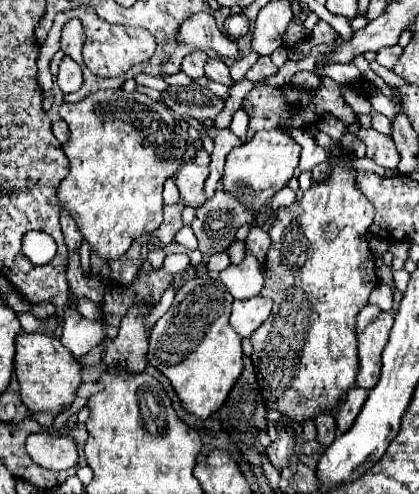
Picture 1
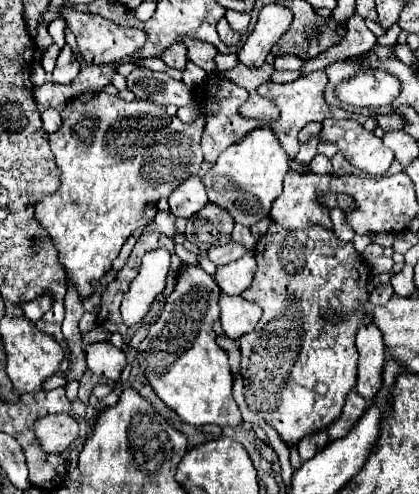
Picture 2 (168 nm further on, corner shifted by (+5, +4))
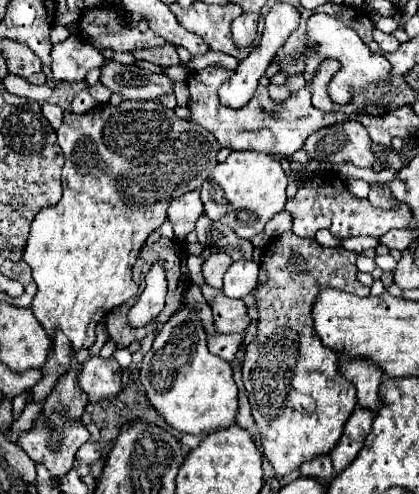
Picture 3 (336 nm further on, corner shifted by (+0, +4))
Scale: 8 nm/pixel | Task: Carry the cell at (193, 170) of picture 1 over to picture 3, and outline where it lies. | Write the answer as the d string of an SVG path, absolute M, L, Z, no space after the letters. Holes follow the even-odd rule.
M199 190L187 192L171 202L167 210L167 218L173 224L177 240L185 240L185 236L195 230L195 222L201 214L203 214L203 204L199 198Z

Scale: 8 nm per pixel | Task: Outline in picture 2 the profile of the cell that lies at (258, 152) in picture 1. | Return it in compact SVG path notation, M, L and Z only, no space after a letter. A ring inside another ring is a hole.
M256 128L218 156L210 180L204 180L208 200L230 212L236 224L252 226L270 214L272 202L282 194L282 180L290 170L288 162L290 158L274 132L270 128Z

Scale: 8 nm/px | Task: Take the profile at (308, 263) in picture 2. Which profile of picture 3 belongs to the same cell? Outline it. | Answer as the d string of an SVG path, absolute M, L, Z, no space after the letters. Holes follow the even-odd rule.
M283 232L277 238L271 238L265 246L261 266L267 272L267 280L257 288L255 300L259 310L257 336L245 350L243 362L243 382L253 408L253 418L257 428L263 434L263 454L273 464L277 476L285 476L301 466L303 460L319 456L319 452L329 452L343 434L343 426L349 414L355 410L355 386L347 378L339 376L339 358L341 354L327 348L315 332L311 308L315 298L323 288L337 288L357 296L367 296L369 286L357 280L355 252L345 248L323 248L317 240L299 238L293 232Z

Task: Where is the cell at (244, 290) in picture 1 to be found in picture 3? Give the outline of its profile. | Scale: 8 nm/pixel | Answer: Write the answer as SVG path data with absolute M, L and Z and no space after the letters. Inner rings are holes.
M237 260L225 272L223 292L229 298L245 298L257 286L259 264L255 260Z

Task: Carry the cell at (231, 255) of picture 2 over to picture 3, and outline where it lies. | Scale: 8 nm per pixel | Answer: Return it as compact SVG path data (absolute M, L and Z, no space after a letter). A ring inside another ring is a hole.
M217 250L215 254L211 254L205 264L203 264L203 276L205 276L205 282L209 286L215 286L215 288L221 288L223 286L223 276L227 272L227 268L231 266L231 256L223 250Z

